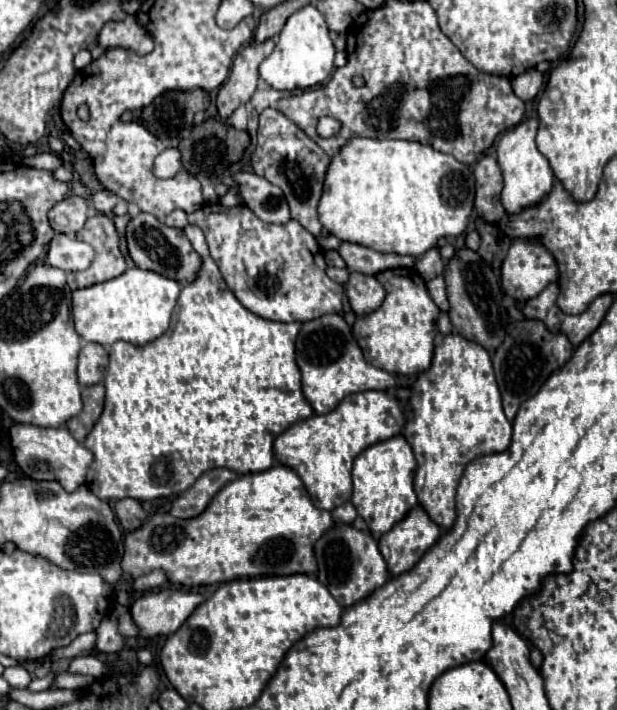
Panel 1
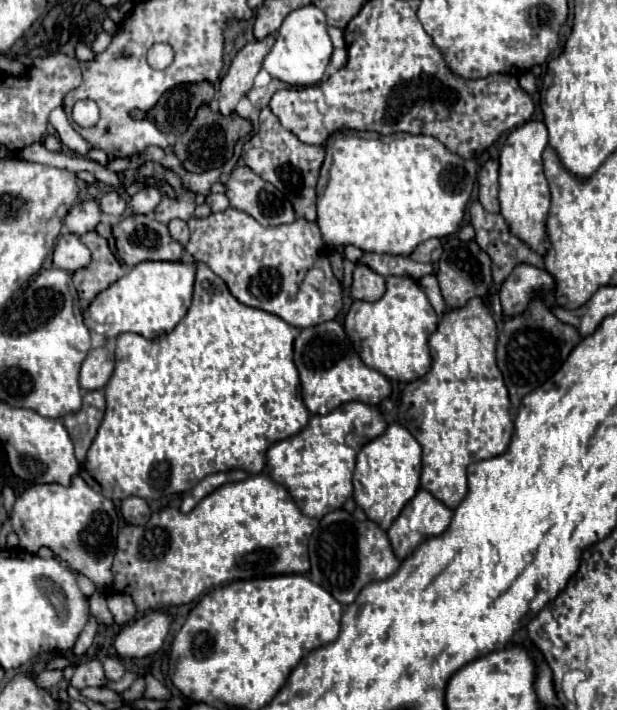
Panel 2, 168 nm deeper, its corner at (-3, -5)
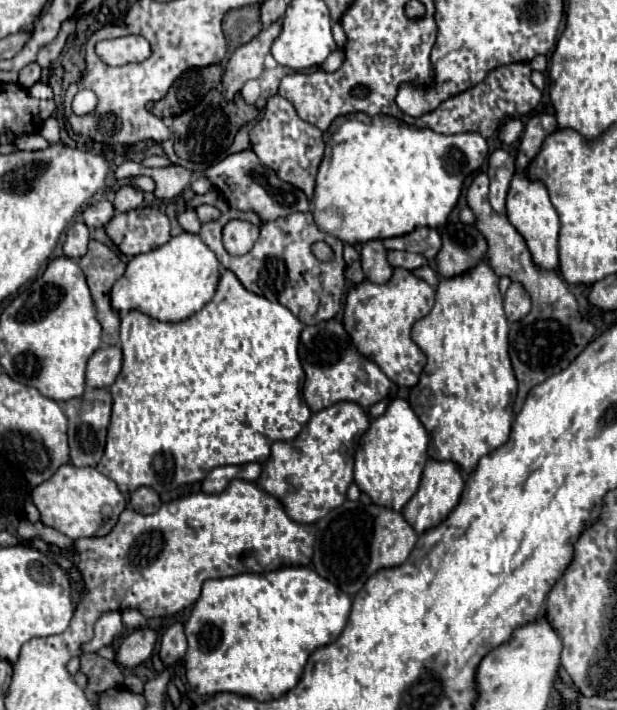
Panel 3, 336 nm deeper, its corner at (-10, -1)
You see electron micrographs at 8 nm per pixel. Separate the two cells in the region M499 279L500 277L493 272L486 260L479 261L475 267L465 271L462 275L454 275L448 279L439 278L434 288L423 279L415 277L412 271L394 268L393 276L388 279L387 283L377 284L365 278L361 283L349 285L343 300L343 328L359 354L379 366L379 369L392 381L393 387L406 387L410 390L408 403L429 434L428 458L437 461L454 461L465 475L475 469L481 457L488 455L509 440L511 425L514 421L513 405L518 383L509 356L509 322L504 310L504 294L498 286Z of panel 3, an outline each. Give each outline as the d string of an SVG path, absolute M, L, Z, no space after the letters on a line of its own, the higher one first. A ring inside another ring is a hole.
M486 260L479 261L471 270L465 271L462 275L454 275L448 279L439 278L435 288L435 304L428 311L428 315L415 322L411 329L411 339L417 344L420 351L427 358L420 379L409 391L408 403L429 434L428 458L437 461L454 461L459 469L466 475L475 469L481 457L488 455L494 449L501 447L507 440L514 421L513 405L518 391L518 383L513 371L513 366L509 356L509 322L504 310L504 294L499 290L500 277L493 272Z
M394 268L393 276L387 283L377 284L370 279L347 287L343 300L343 328L359 354L379 366L393 387L411 390L417 385L427 361L423 352L411 339L415 322L428 315L435 304L435 288L423 279L415 277L412 271Z

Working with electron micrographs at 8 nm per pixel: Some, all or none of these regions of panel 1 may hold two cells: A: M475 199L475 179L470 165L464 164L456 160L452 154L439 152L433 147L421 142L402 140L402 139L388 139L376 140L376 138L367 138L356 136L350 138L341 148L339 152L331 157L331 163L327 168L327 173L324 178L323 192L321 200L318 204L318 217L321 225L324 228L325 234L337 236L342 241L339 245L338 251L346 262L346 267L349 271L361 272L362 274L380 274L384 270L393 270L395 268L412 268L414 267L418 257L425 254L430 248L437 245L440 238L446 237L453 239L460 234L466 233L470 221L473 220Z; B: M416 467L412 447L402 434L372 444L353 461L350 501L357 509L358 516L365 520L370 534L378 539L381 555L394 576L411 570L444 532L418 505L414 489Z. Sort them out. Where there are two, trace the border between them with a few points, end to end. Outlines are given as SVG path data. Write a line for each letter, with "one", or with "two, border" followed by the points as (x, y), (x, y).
A: two, border (342, 242), (360, 243), (382, 252), (396, 252), (417, 257)
B: two, border (418, 505), (415, 505), (399, 521), (377, 538)

